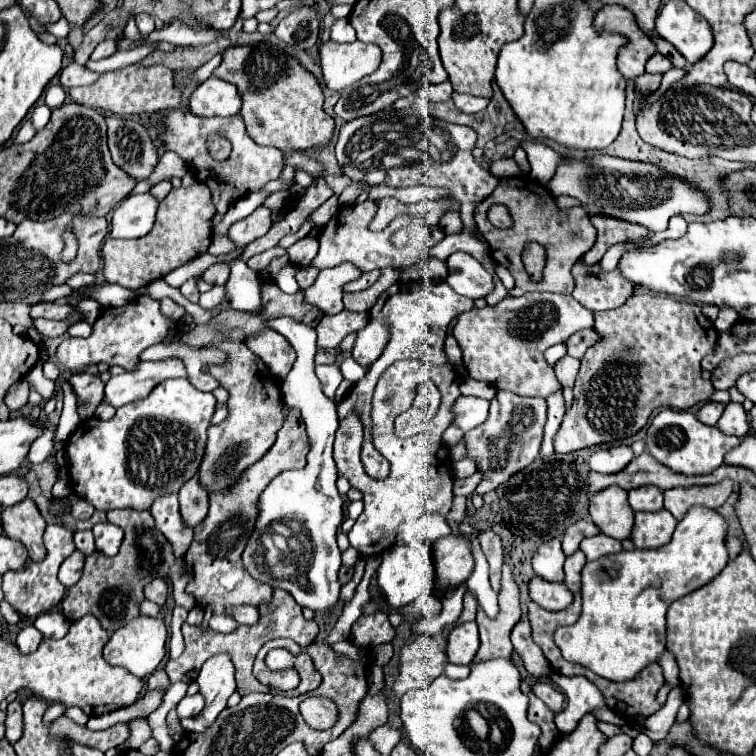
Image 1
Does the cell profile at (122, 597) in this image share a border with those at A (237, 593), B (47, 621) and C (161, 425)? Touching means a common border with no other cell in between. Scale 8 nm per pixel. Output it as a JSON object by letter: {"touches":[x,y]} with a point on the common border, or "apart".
{"A":{"touches":[187,567]},"B":{"touches":[65,616]},"C":{"touches":[127,508]}}

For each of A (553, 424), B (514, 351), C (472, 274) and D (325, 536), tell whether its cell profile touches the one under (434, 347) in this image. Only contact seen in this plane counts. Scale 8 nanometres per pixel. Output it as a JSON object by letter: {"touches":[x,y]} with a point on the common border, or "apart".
{"A":"apart","B":{"touches":[465,311]},"C":{"touches":[458,293]},"D":{"touches":[337,411]}}

